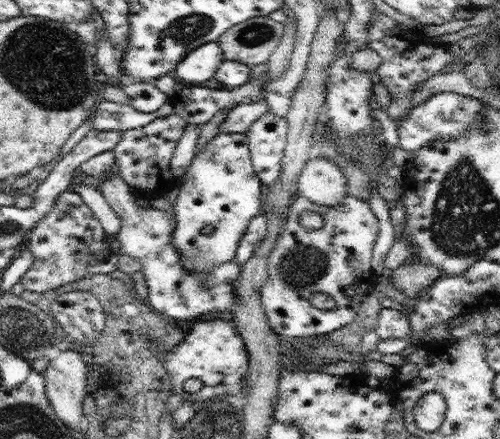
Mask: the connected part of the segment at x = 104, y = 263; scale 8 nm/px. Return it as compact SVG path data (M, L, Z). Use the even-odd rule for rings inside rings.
M69 190L58 195L54 207L33 227L25 241L33 262L19 279L26 291L44 293L92 274L107 274L118 269L122 246L116 236L110 236L94 217L90 206Z

